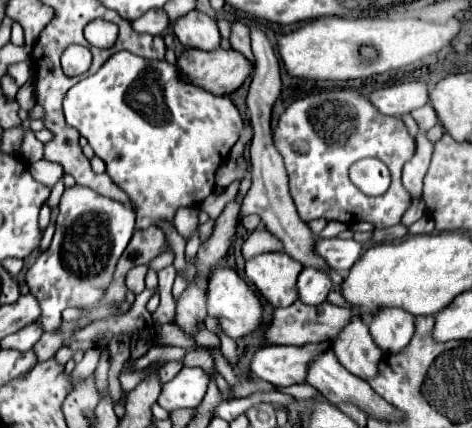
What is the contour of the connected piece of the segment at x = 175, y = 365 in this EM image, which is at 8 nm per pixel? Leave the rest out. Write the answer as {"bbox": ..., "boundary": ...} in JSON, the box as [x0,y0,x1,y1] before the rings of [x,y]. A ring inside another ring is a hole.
{"bbox":[159,362,183,384],"boundary":[[[167,362],[167,364],[163,364],[163,368],[159,372],[159,380],[163,380],[163,384],[169,382],[181,368],[183,368],[181,362]]]}

